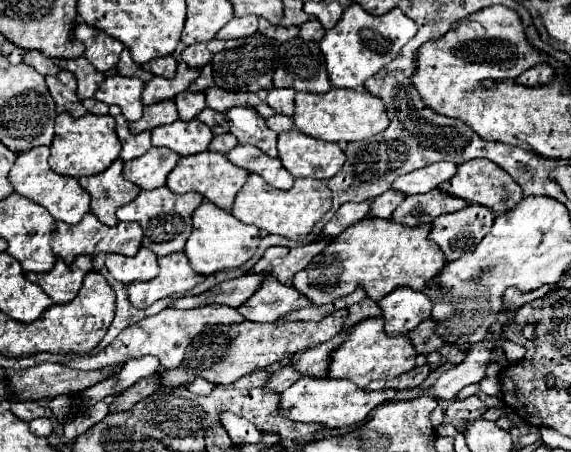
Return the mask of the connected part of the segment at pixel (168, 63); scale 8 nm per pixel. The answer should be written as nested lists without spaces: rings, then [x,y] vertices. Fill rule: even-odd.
[[[165,55],[165,57],[153,59],[149,65],[151,65],[149,69],[151,69],[151,73],[153,73],[153,75],[159,75],[159,77],[167,77],[167,79],[175,77],[177,61],[175,61],[175,57],[173,57],[173,55]]]

